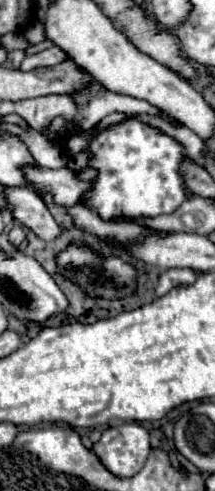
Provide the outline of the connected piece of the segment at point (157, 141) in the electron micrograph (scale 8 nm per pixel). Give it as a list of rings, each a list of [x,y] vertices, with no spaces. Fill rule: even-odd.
[[[131,115],[107,129],[95,131],[85,147],[89,153],[89,167],[97,171],[91,187],[81,195],[81,203],[93,209],[103,221],[159,217],[173,213],[187,197],[181,161],[187,155],[185,147],[163,133],[161,129],[143,123]]]

